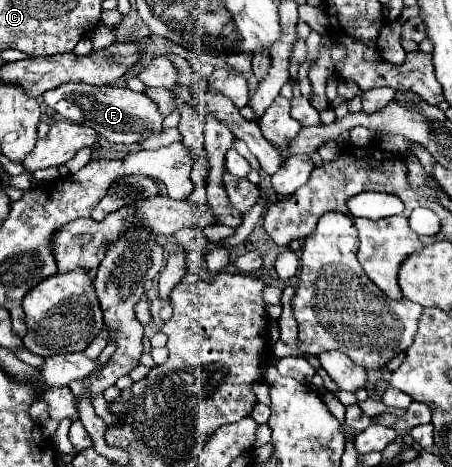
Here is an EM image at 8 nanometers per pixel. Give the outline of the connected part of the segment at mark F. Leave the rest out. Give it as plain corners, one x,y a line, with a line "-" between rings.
62,84
60,88
48,90
44,94
44,102
48,108
56,110
60,116
64,116
70,122
84,124
94,128
102,138
114,144
138,144
144,138
150,138
152,134
158,134
164,130
162,122
164,116
158,114
158,106
146,96
132,92
128,88
118,86
88,86
88,84

